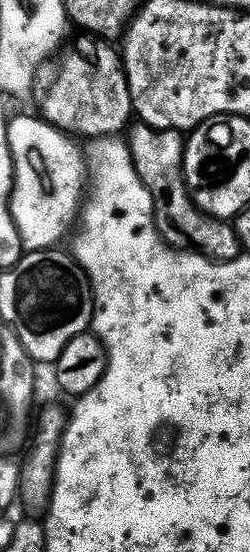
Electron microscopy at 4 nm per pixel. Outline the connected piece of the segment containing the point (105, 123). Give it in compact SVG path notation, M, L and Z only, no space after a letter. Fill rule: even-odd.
M84 32L74 42L73 40L69 41L63 47L56 61L46 62L38 69L32 96L40 106L42 110L40 114L45 121L57 127L63 133L77 137L98 138L97 140L121 135L118 133L121 131L123 133L129 127L134 116L131 104L131 90L128 88L121 53L116 48L114 50L113 46L114 44L107 39Z

